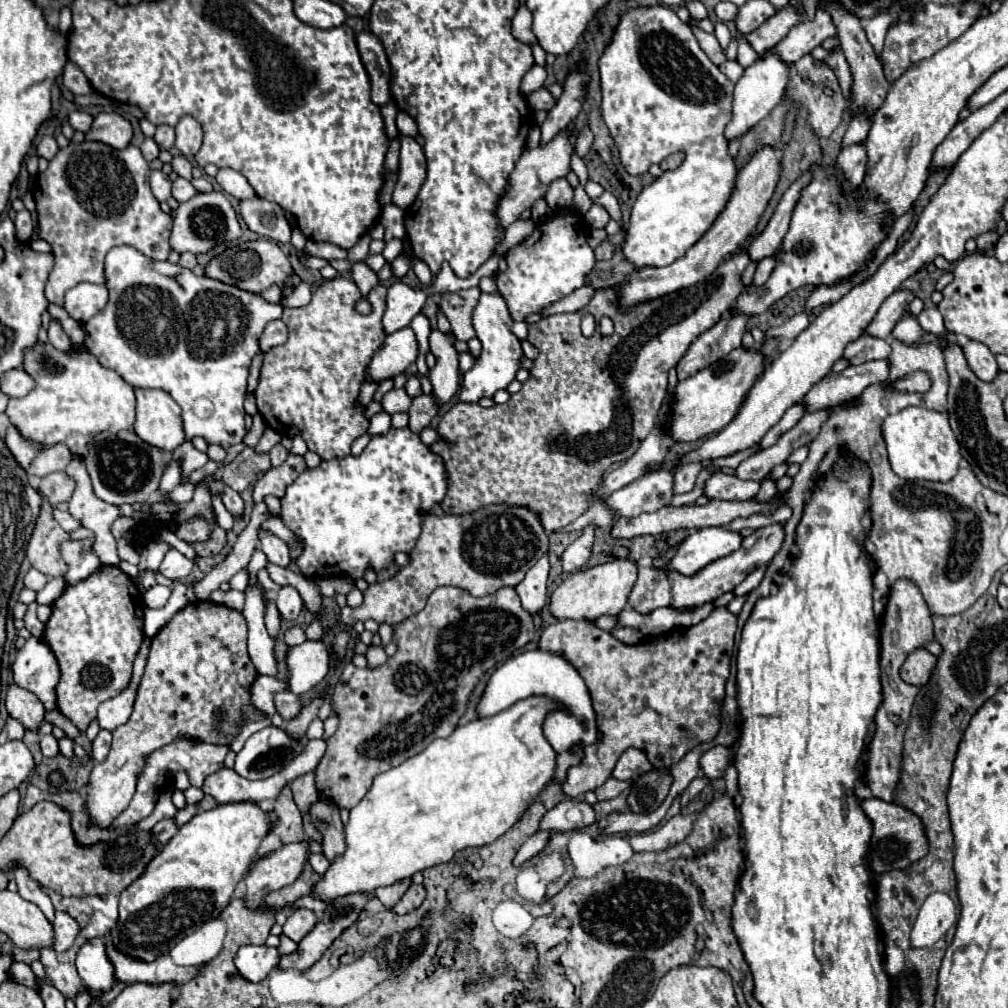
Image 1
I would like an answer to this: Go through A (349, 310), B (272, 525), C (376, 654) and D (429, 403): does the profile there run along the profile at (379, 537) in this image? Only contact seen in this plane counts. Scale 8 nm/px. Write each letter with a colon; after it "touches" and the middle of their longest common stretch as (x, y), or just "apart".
A: touches (337, 457)
B: touches (293, 535)
C: apart
D: touches (412, 431)

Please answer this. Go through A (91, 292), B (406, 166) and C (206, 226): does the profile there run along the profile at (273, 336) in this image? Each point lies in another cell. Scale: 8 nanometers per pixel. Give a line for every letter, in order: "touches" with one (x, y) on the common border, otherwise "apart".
A: apart
B: apart
C: apart

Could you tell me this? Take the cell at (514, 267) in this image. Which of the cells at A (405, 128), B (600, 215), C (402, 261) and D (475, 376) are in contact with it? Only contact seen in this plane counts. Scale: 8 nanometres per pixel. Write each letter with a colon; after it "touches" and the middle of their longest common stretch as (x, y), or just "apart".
A: apart
B: touches (586, 223)
C: apart
D: touches (506, 304)

